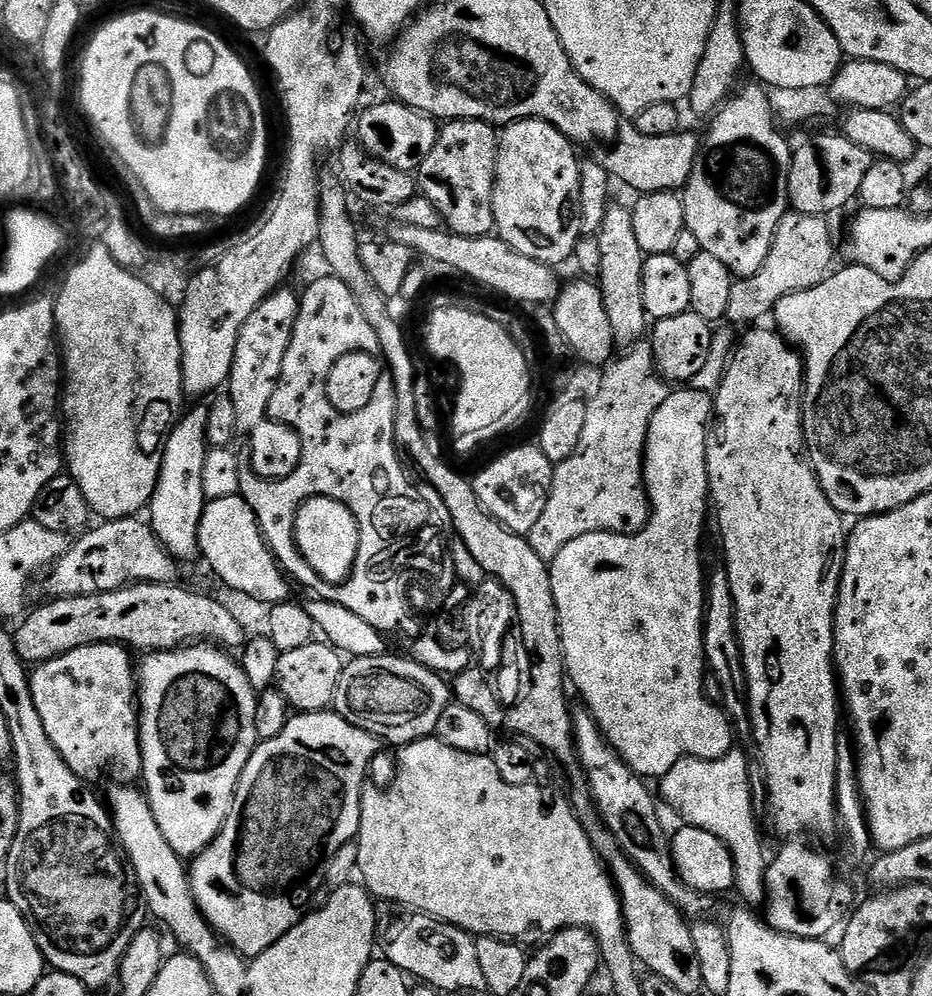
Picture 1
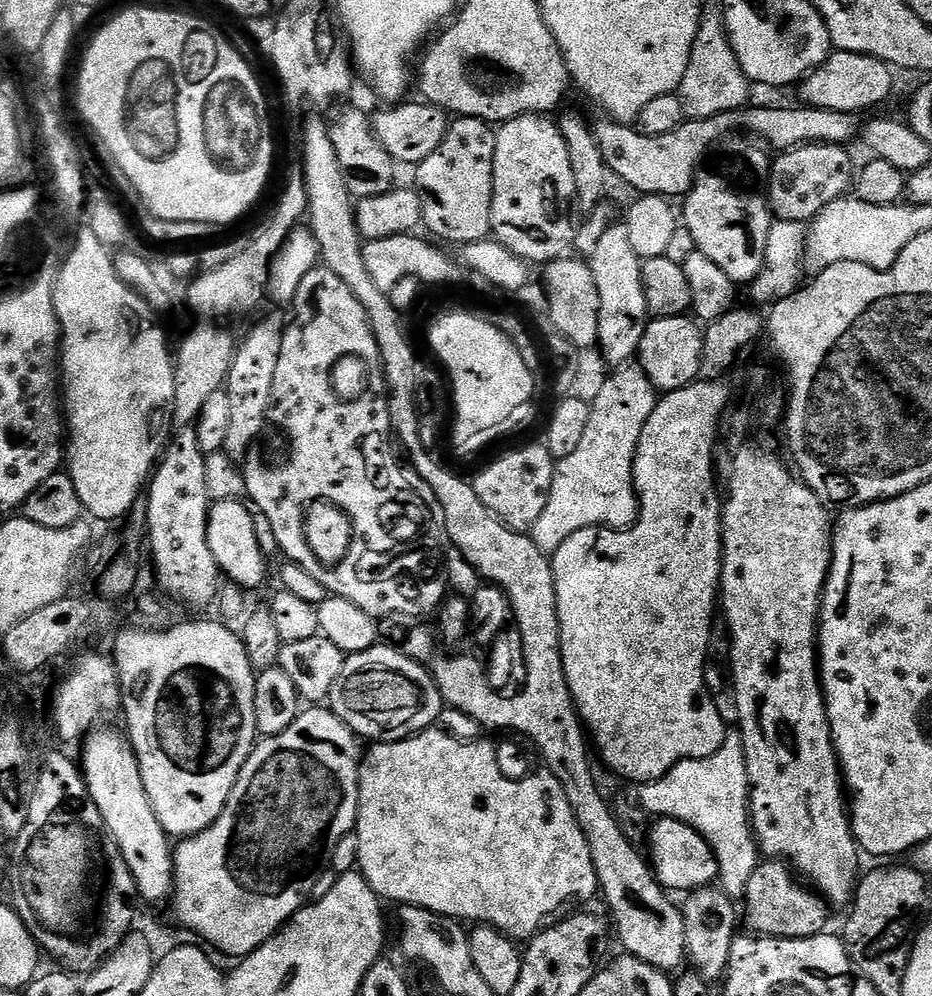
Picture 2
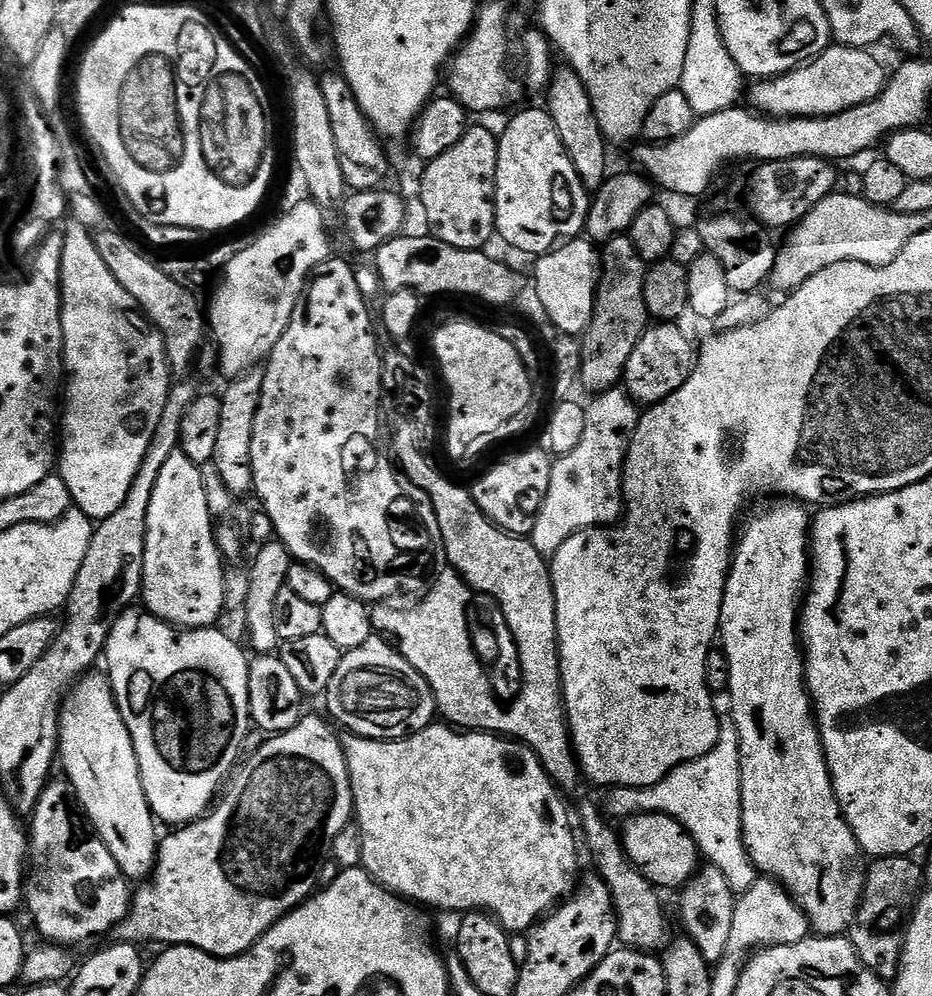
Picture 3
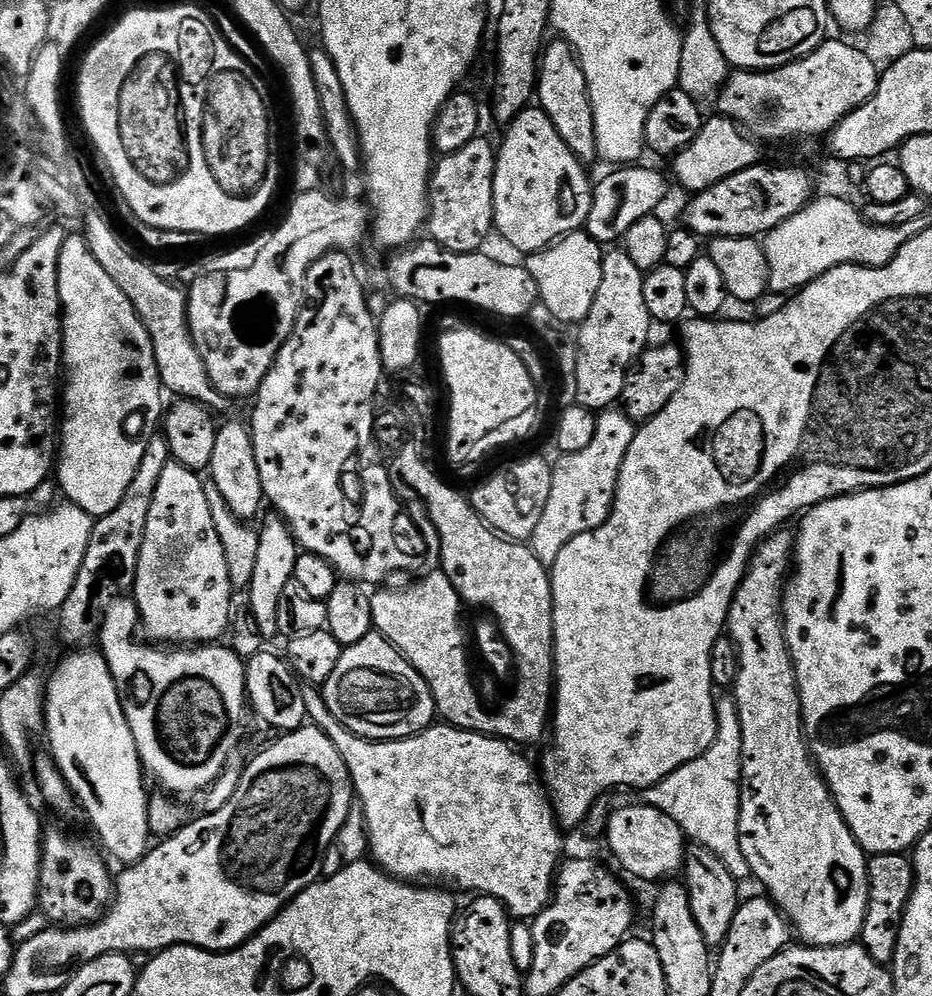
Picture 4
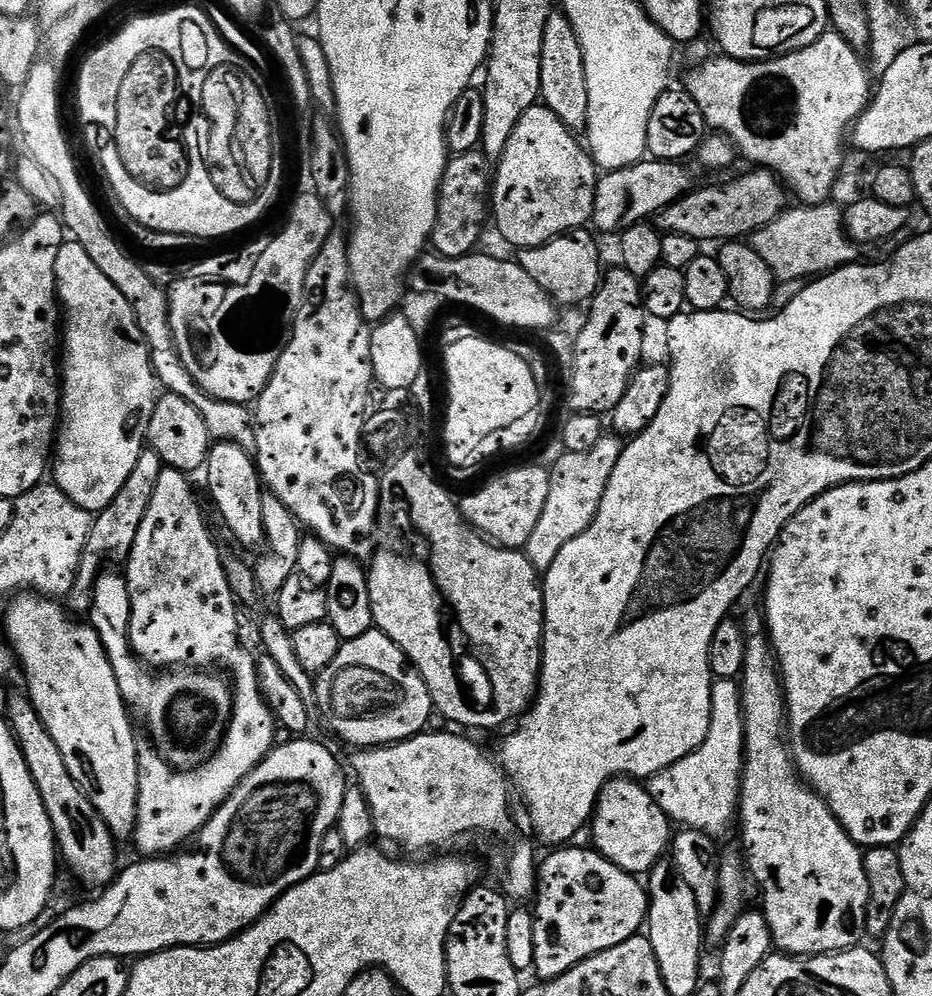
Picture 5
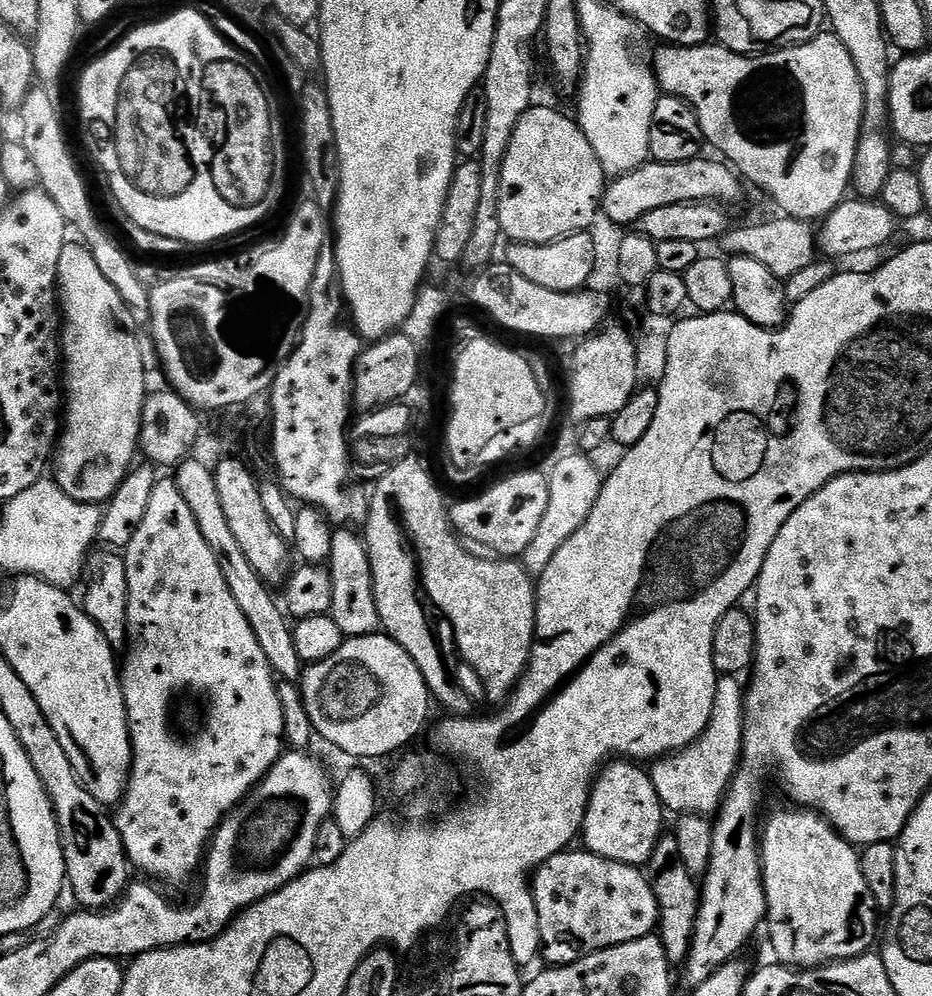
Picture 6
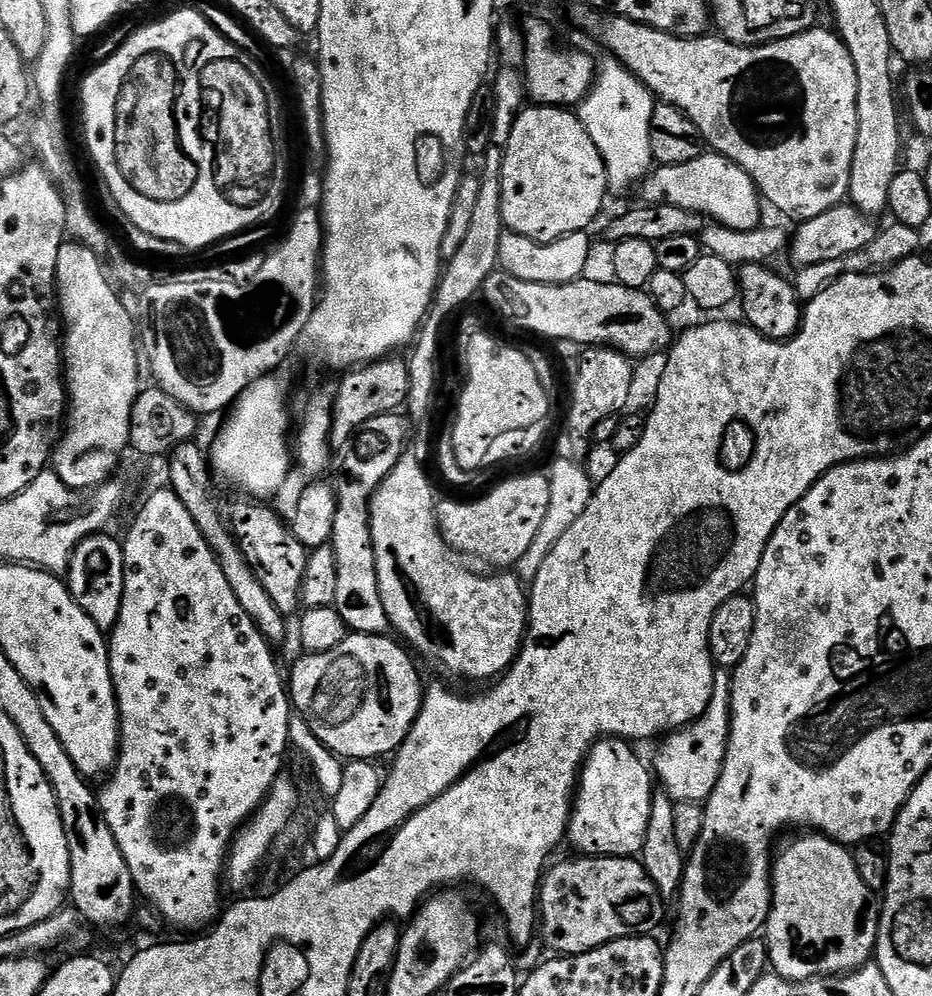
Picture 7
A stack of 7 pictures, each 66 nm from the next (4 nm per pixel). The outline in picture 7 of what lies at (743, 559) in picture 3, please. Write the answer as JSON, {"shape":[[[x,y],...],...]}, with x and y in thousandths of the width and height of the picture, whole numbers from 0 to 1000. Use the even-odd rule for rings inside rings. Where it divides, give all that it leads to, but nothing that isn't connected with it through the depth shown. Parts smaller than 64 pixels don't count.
{"shape":[[[858,837],[828,868],[828,913],[824,916],[822,947],[827,975],[844,984],[868,984],[874,980],[917,976],[937,963],[944,933],[941,897],[925,886],[915,856],[907,848],[883,837]]]}

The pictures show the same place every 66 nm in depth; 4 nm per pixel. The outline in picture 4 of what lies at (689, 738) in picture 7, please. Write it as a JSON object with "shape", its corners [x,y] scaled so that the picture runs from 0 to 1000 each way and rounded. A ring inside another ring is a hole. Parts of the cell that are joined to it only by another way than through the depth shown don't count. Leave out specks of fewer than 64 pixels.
{"shape":[[[777,697],[768,704],[768,740],[762,753],[736,765],[736,769],[727,769],[723,777],[710,781],[710,785],[689,795],[690,806],[710,813],[710,817],[719,817],[719,821],[727,825],[742,847],[752,847],[758,849],[758,853],[766,853],[766,857],[779,865],[783,878],[792,886],[798,886],[805,880],[792,837],[795,769],[796,725],[789,702]]]}

